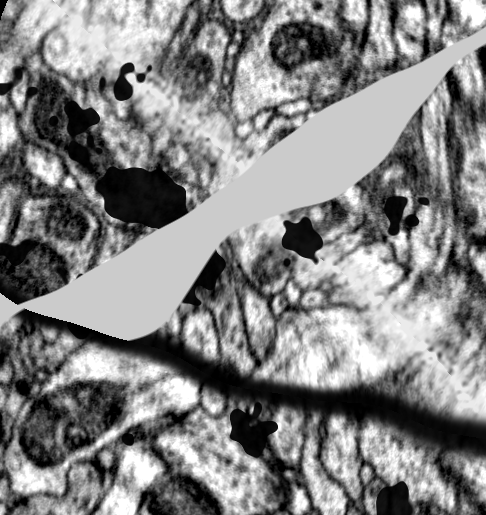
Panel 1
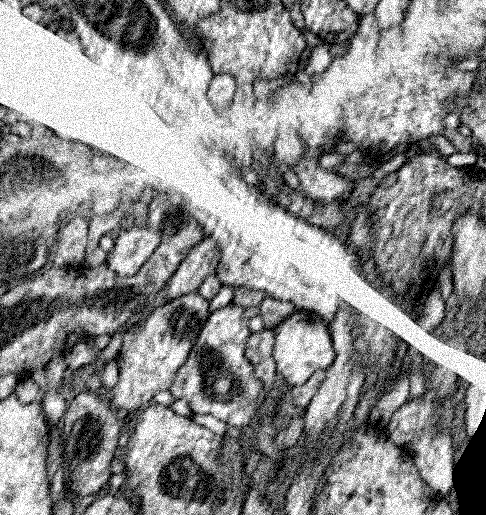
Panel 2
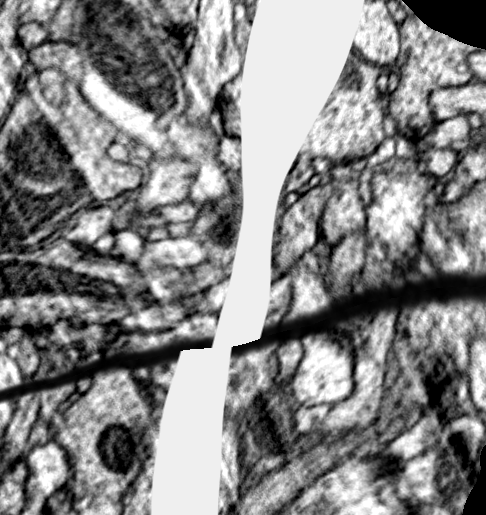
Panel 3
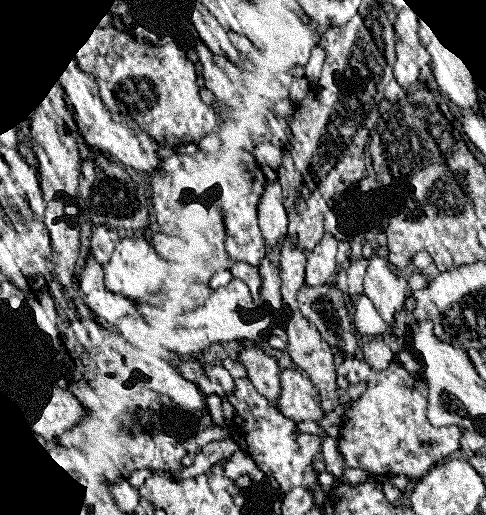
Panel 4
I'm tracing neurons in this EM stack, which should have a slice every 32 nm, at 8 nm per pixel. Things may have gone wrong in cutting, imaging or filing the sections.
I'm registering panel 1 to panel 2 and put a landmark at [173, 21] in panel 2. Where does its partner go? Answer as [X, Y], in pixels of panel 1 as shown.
[134, 429]

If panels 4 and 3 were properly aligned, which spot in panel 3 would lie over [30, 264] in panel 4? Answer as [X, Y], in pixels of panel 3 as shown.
[364, 480]

